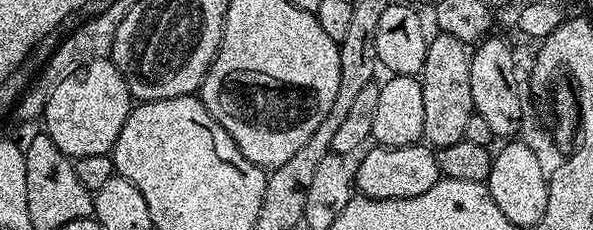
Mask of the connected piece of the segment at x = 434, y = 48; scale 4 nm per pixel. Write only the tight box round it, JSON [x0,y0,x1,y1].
[420,32,474,148]

